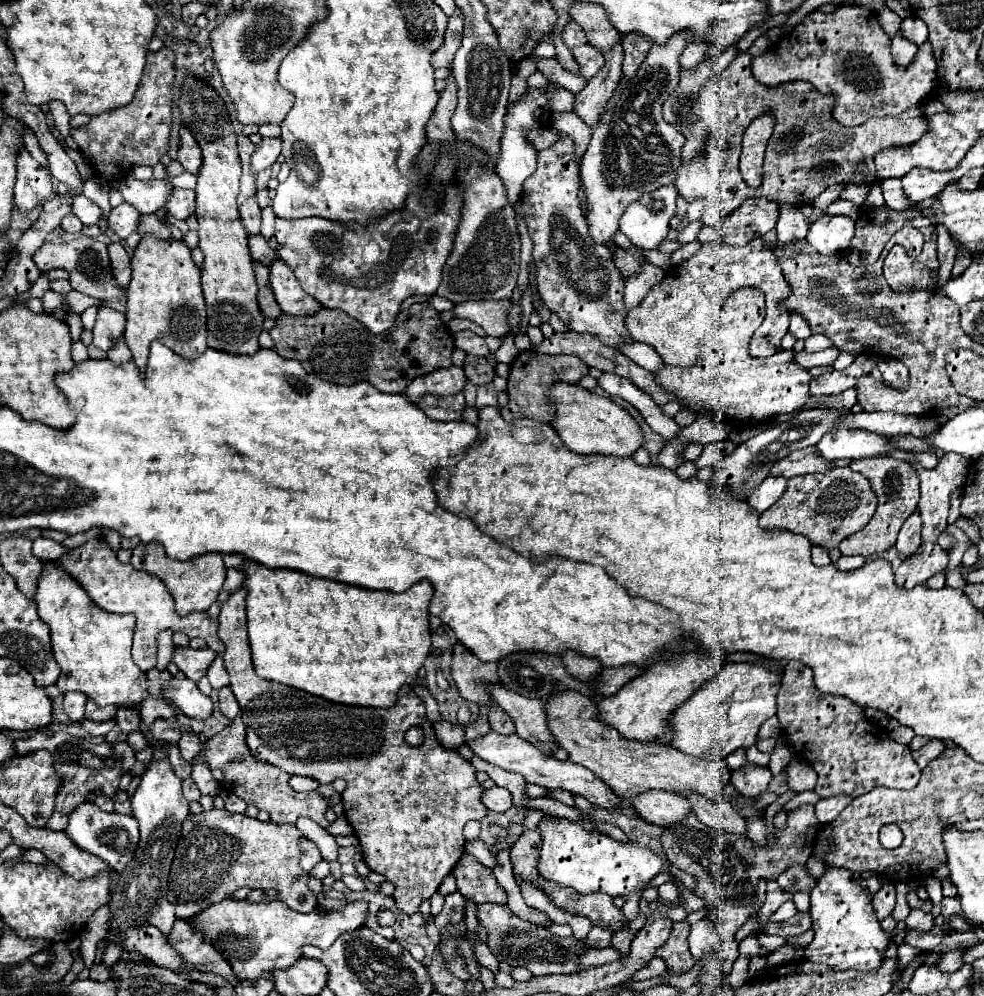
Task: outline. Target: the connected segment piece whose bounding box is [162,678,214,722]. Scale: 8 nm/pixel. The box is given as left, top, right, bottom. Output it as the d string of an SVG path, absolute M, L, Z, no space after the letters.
M172 678L168 684L164 684L162 692L164 692L164 700L172 702L172 706L176 706L188 718L196 718L204 722L206 718L212 716L212 708L214 708L212 700L204 696L198 690L198 686L190 680Z

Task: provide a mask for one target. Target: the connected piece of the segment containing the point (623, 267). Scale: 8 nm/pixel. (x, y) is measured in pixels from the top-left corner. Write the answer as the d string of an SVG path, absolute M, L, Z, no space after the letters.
M630 246L630 248L618 248L614 254L612 254L612 262L614 266L618 268L622 280L628 280L630 276L634 276L644 262L638 260L638 256L644 256L644 250L638 248L638 246Z

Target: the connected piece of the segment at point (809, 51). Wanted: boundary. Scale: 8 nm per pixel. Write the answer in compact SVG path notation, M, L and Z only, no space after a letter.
M842 6L836 12L824 14L824 12L810 12L802 24L798 24L788 36L784 36L778 44L774 44L766 54L756 56L752 60L752 74L754 78L764 86L778 86L784 82L796 82L806 80L810 82L818 92L822 94L834 94L836 106L834 106L834 118L842 122L844 126L858 126L874 116L894 116L902 114L904 110L916 106L926 98L934 86L936 86L936 62L932 54L932 44L926 40L914 60L902 68L896 66L890 54L890 38L880 28L876 14L858 8L858 6Z

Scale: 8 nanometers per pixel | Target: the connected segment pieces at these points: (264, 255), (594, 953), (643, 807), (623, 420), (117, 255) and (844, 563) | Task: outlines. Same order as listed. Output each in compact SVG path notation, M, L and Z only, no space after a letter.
M252 234L250 240L248 240L248 244L250 244L250 254L252 254L252 258L254 258L256 262L260 262L260 264L264 264L264 266L272 266L272 262L278 260L276 250L272 250L272 248L268 246L268 242L266 242L264 236Z
M592 948L592 950L586 950L582 956L580 956L580 964L578 968L584 970L584 968L592 968L592 966L602 966L602 964L608 964L612 960L618 958L618 952L614 948Z
M660 790L638 794L632 804L642 820L658 826L670 826L692 814L692 806L686 798L682 798L680 794L666 794Z
M562 384L550 388L550 400L558 410L554 418L554 430L562 438L564 446L576 454L612 454L618 458L628 458L644 444L644 436L636 420L610 398L588 392L582 386Z
M108 242L108 256L110 256L116 286L126 288L130 282L130 258L124 246L120 242Z
M840 556L838 562L836 562L836 568L838 570L856 570L862 564L864 564L862 556Z

